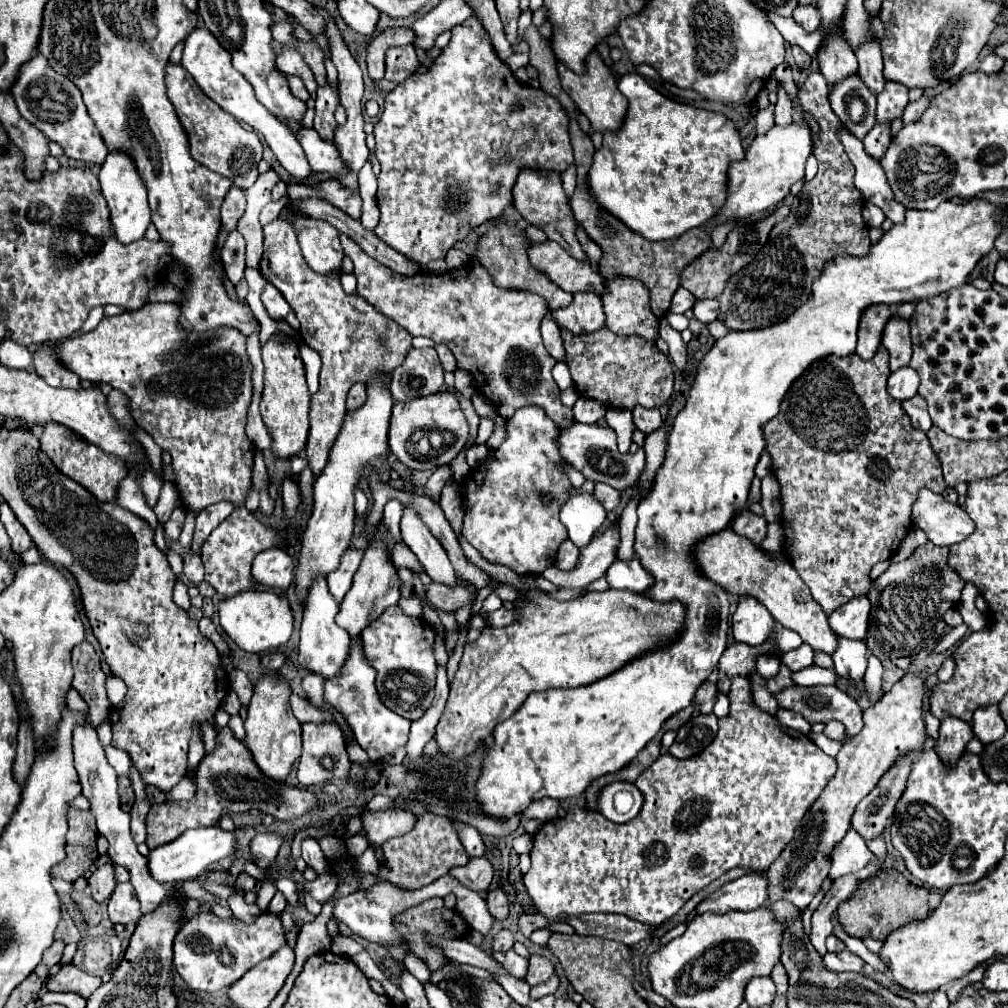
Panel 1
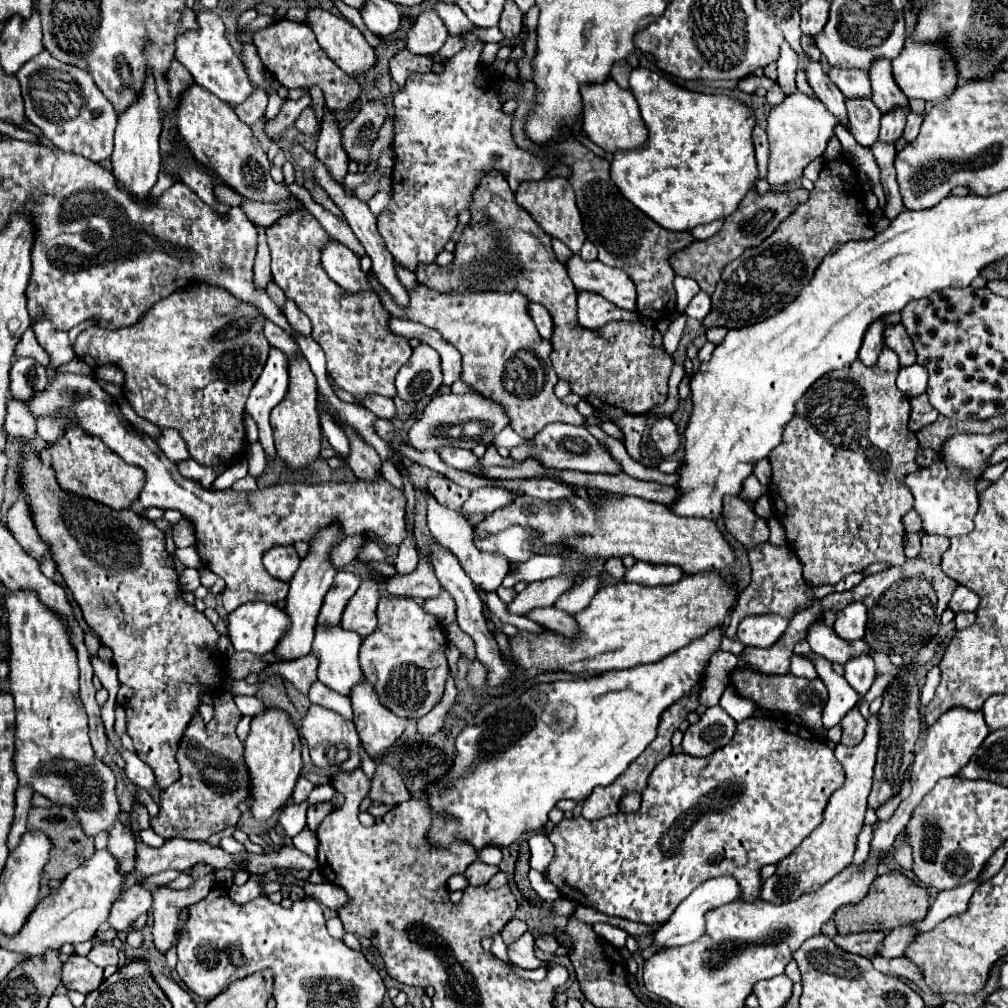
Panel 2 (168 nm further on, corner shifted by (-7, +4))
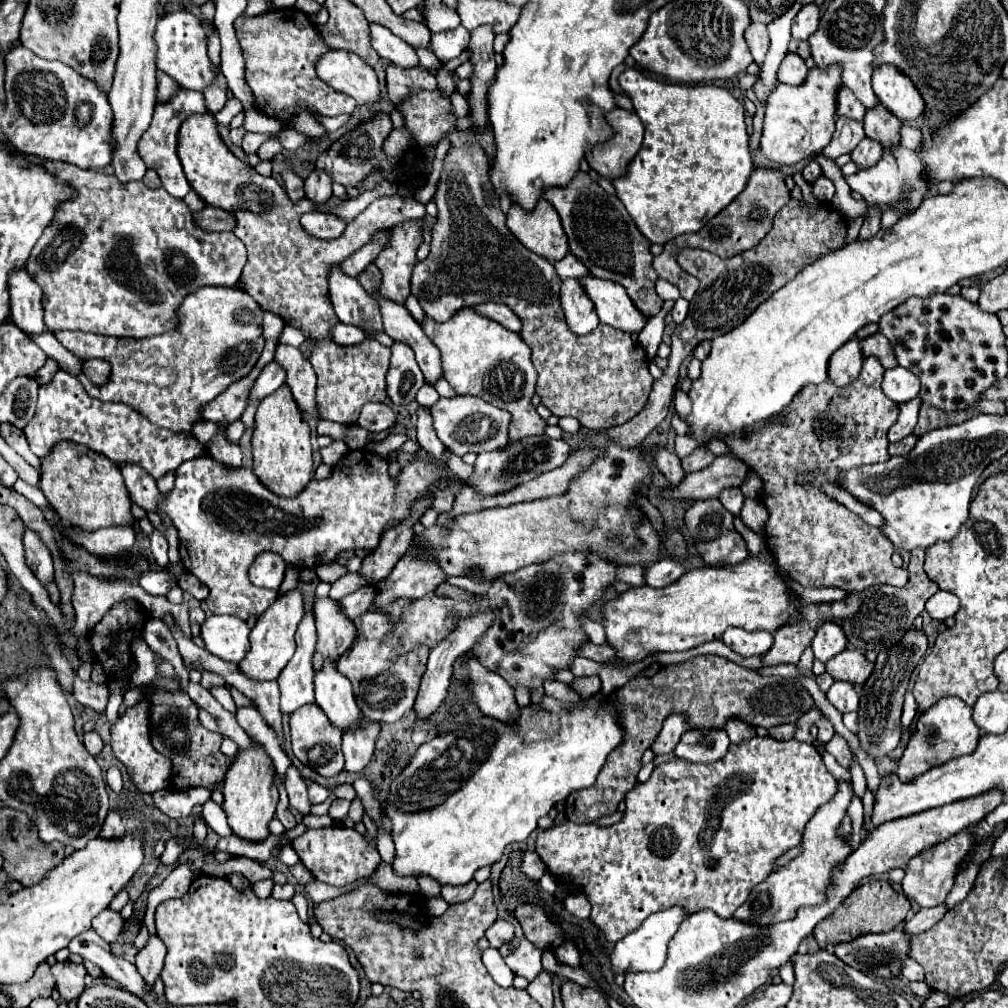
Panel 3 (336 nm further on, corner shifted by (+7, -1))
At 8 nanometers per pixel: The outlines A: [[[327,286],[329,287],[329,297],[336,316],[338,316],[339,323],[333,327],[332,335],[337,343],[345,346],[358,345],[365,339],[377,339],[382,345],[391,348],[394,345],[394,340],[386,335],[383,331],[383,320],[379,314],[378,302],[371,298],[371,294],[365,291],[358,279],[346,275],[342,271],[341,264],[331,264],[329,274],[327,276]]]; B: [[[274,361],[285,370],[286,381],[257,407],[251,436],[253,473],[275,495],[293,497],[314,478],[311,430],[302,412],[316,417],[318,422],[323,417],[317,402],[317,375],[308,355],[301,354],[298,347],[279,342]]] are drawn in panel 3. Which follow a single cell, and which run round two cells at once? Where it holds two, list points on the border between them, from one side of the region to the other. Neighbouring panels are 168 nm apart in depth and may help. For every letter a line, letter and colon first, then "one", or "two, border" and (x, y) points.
A: two, border (339, 322), (360, 326), (368, 331), (372, 337)
B: two, border (285, 381), (291, 391), (294, 402), (301, 412)

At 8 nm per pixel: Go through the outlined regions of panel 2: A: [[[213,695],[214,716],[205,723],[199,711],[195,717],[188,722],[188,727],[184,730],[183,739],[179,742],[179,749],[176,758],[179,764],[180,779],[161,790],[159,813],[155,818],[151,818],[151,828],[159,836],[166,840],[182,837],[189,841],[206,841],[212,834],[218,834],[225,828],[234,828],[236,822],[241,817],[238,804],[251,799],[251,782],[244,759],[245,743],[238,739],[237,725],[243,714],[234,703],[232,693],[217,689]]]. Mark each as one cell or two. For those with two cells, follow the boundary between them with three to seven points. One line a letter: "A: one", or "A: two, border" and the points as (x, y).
A: one

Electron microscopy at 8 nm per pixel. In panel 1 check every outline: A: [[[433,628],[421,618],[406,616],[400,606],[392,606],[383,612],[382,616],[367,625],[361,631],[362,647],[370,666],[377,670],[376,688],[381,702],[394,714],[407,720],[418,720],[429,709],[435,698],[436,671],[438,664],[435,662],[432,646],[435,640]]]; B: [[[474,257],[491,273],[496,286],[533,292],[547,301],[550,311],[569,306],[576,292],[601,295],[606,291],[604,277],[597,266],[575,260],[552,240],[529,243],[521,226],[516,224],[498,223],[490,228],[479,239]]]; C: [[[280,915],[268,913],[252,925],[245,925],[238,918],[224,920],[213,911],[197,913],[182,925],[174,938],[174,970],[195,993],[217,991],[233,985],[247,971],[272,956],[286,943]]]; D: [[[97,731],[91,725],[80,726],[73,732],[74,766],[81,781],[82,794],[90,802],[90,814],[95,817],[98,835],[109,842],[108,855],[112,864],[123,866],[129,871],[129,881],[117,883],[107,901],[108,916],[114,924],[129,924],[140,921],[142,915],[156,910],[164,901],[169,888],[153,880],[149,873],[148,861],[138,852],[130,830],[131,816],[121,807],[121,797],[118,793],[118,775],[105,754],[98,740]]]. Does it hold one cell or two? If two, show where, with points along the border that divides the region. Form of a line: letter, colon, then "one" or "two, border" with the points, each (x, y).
A: one
B: two, border (529, 243), (525, 248), (528, 261), (538, 271), (544, 273), (557, 285), (572, 294)
C: one
D: two, border (129, 881), (139, 902), (139, 911), (142, 914)

